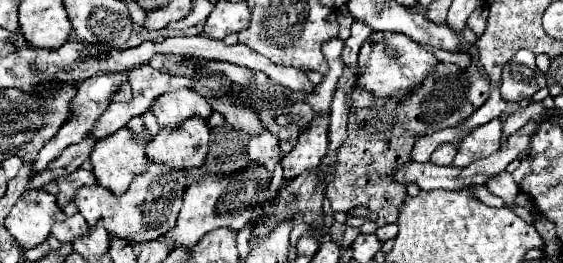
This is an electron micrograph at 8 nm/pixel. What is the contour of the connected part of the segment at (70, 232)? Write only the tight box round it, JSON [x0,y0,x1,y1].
[52,212,88,244]

